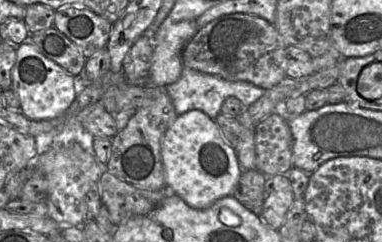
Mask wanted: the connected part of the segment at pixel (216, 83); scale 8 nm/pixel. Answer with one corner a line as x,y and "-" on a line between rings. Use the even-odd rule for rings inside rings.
183,67
180,78
167,86
166,92
172,100
177,115
190,110
200,110
207,114
211,119
215,118
221,112
221,106
228,97
238,98
246,108
261,98
266,90
245,81
226,81
217,76
201,73
187,67

